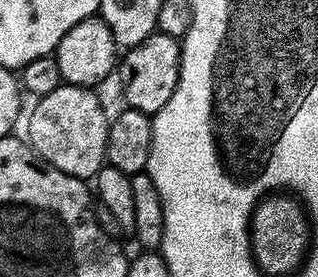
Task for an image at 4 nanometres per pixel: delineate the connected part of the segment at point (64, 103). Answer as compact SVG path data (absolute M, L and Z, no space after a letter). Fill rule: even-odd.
M64 84L53 88L53 92L34 103L25 133L26 141L40 158L53 164L53 168L84 180L94 179L107 157L109 114L103 111L95 93L86 86Z

